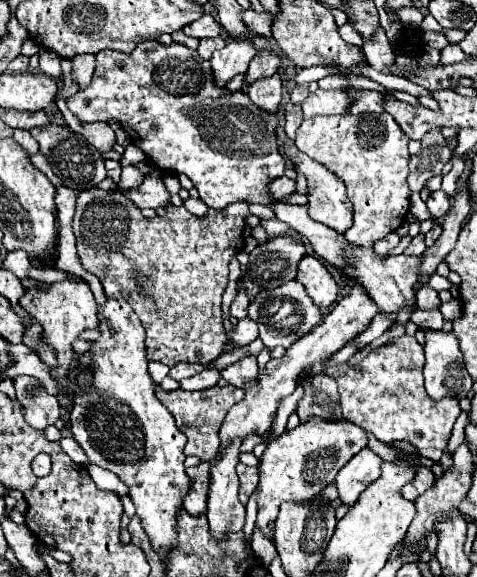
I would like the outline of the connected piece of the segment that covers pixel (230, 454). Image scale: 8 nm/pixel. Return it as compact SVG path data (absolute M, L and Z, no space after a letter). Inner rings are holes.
M240 439L224 451L224 455L210 469L210 495L208 495L208 523L210 535L220 541L228 533L236 533L244 527L246 507L238 499L236 463L240 455Z

